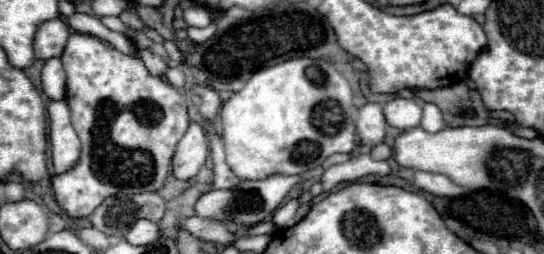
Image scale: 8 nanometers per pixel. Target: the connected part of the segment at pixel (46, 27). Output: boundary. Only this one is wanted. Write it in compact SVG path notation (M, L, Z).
M51 19L45 21L37 33L35 33L35 59L51 59L51 57L61 57L65 45L69 39L69 27L63 19Z

